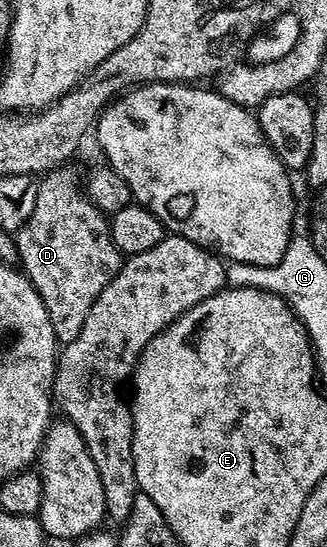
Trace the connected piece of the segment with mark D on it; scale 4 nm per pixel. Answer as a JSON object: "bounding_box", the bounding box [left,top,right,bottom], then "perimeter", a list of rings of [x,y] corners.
{"bounding_box":[16,166,124,346],"perimeter":[[[63,166],[53,172],[45,173],[37,181],[38,193],[36,206],[27,218],[23,228],[16,233],[18,258],[21,271],[31,286],[38,291],[44,302],[44,310],[48,310],[48,318],[52,322],[55,341],[65,346],[80,338],[80,329],[84,326],[84,318],[88,318],[88,310],[92,310],[92,302],[100,298],[100,290],[112,282],[112,278],[122,268],[124,257],[116,250],[110,233],[110,222],[107,213],[102,212],[88,199],[80,187],[80,180]]]}

